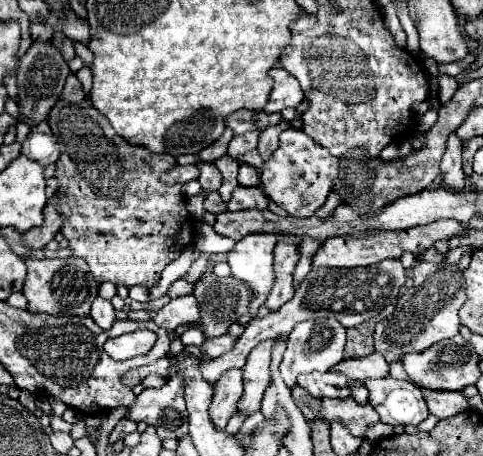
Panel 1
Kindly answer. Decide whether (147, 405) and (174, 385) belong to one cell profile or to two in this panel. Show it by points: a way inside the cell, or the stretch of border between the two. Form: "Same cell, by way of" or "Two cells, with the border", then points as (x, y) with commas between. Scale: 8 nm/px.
Same cell, by way of (164, 396)

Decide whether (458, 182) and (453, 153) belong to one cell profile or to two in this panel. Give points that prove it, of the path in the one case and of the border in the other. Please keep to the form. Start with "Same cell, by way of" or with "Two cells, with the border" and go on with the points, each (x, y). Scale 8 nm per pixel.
Same cell, by way of (457, 164)

